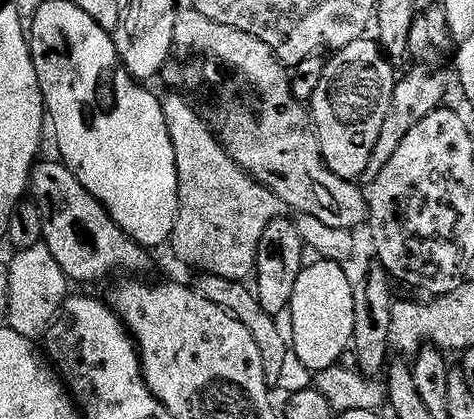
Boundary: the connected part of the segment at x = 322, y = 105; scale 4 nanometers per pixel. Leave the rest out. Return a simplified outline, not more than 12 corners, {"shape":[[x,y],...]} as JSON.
{"shape":[[374,38],[326,60],[309,100],[325,165],[358,180],[397,74]]}

